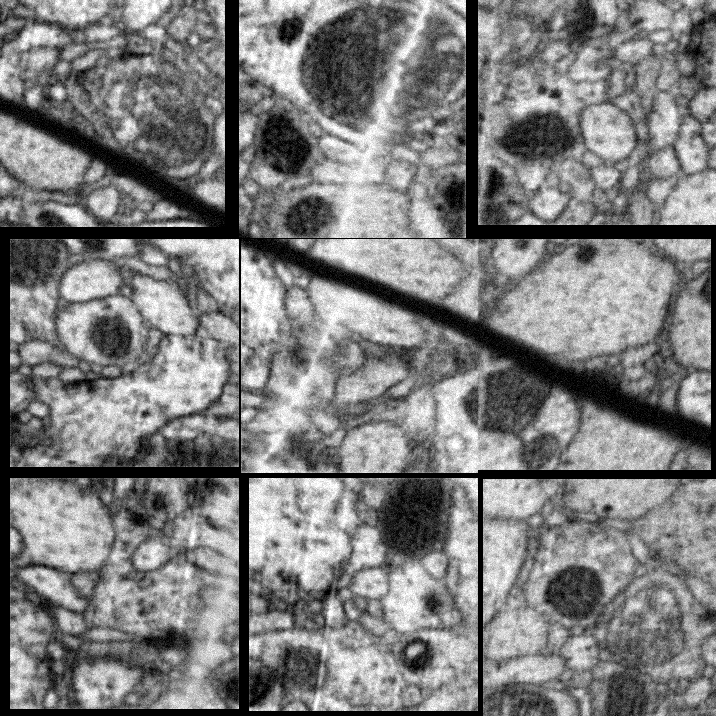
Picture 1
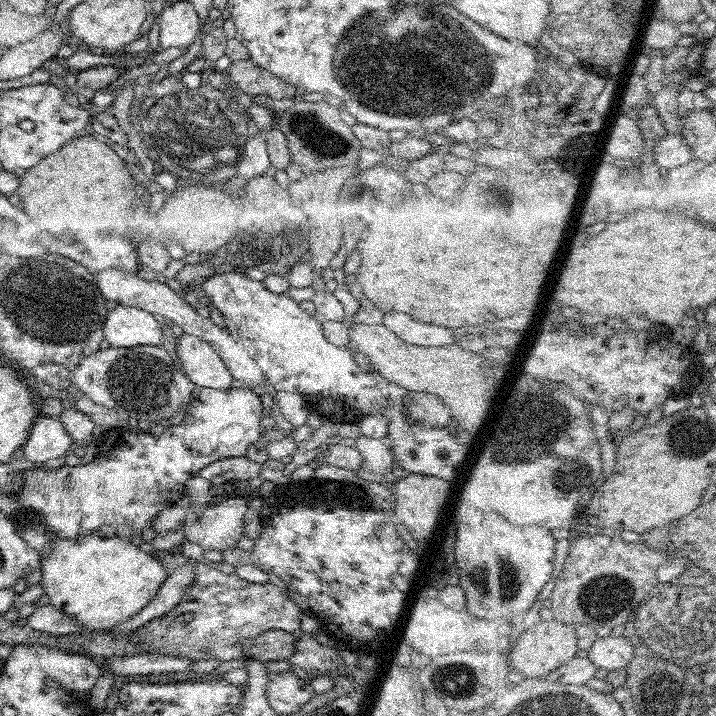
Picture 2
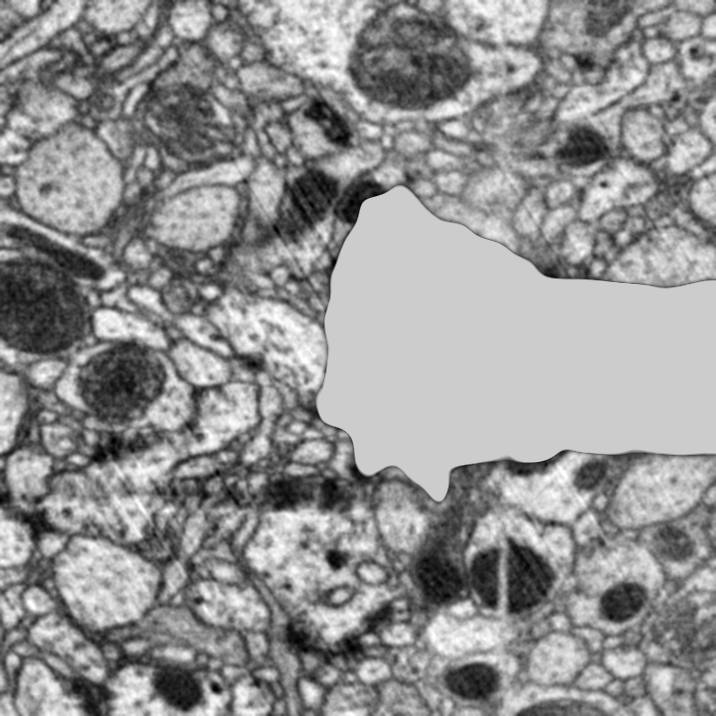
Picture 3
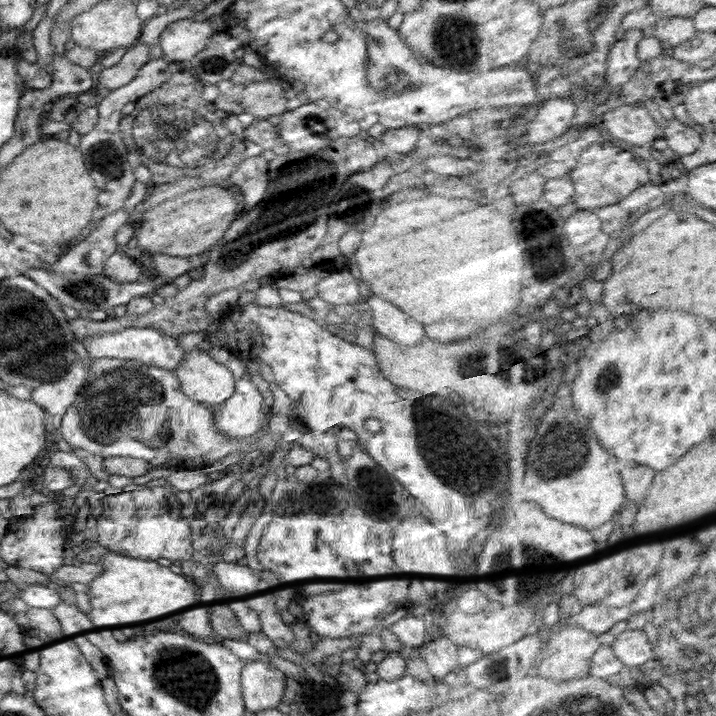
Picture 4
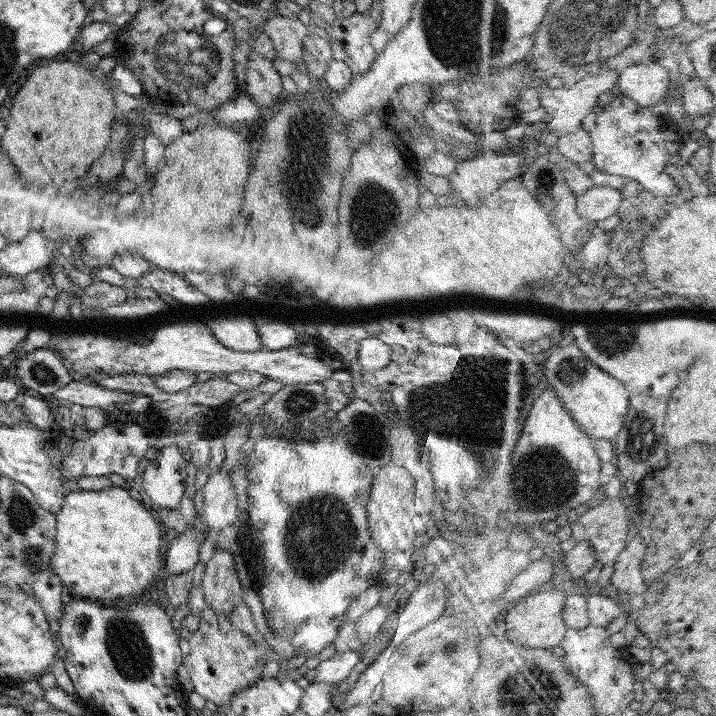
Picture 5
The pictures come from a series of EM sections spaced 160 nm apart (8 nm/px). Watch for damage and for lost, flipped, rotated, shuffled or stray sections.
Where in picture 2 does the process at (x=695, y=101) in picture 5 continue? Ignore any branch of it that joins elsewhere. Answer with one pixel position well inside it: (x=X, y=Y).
(x=675, y=151)

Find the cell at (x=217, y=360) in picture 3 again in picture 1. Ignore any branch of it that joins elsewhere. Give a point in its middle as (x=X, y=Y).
(x=165, y=306)

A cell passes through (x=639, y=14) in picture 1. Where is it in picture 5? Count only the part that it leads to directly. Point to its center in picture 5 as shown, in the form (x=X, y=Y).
(x=702, y=5)

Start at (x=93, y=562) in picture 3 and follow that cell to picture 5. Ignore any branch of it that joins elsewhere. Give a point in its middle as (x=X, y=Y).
(x=103, y=543)

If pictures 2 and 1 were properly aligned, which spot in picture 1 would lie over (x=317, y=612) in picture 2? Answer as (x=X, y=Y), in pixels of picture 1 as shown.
(x=257, y=574)

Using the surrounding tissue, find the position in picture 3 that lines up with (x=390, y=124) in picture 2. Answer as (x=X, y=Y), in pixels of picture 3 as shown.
(x=390, y=125)

